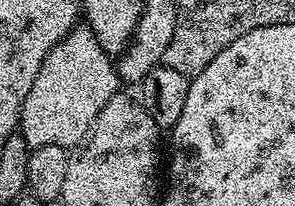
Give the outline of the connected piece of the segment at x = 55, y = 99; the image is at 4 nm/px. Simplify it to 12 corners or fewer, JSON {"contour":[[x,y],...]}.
{"contour":[[77,24],[20,109],[30,148],[79,147],[121,93],[113,59]]}

